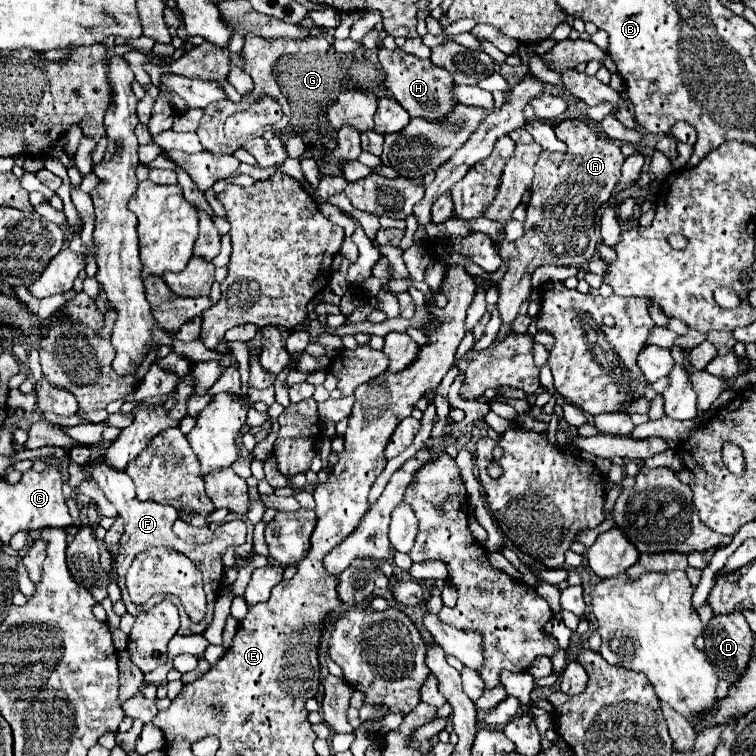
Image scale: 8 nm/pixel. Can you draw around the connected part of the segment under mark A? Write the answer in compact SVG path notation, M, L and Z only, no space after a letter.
M563 120L555 126L555 136L565 142L568 158L561 159L561 152L543 150L535 164L531 198L527 202L525 234L515 242L503 240L499 244L499 256L507 262L507 272L499 282L499 314L503 318L503 328L497 340L503 340L509 334L509 324L519 314L519 306L529 298L531 292L531 274L541 264L559 264L559 266L577 266L583 268L601 244L597 234L595 212L609 202L611 192L621 176L621 164L625 156L619 150L619 144L599 136L591 126L579 120Z

